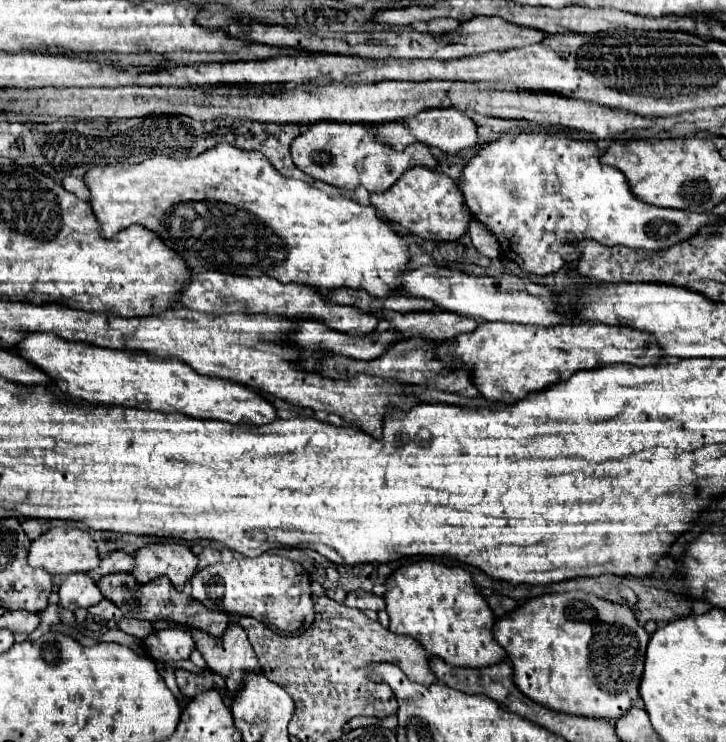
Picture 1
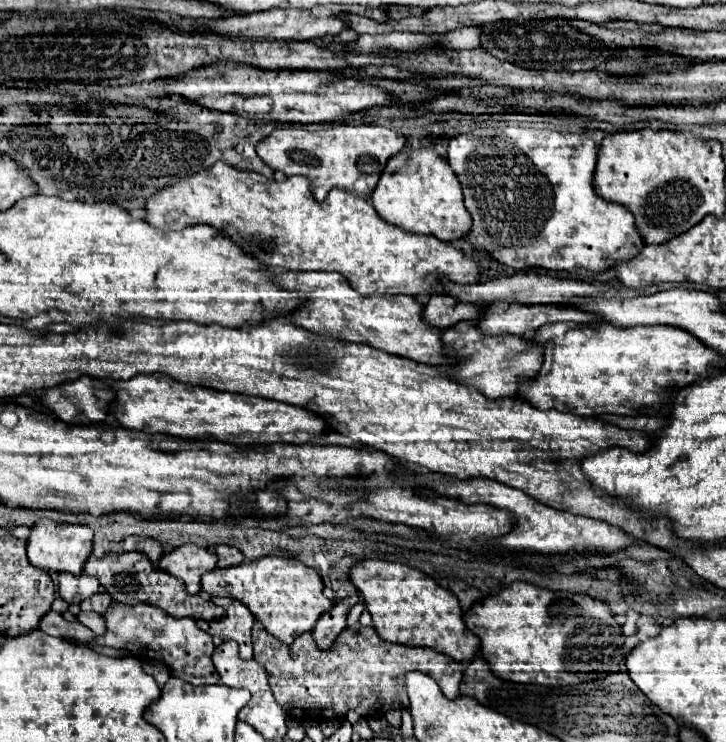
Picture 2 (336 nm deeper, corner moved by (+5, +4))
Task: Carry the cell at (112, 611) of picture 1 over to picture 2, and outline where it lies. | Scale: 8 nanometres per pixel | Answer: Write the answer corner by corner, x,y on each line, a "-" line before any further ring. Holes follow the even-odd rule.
98,592
98,594
94,594
92,598
84,600
84,602
80,604
80,608
82,608
84,612
104,614
104,612
110,608
110,604
112,604
112,598
110,598
106,592

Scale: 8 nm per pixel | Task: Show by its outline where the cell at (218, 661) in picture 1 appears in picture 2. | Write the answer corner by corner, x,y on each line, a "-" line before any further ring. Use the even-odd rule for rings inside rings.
214,598
218,606
226,610
226,616
216,620
216,622
198,622
206,632
212,636
218,636
220,640
234,640
240,646
240,658
242,660
252,660
252,640
250,640
250,630
254,624
252,612
238,600
230,598

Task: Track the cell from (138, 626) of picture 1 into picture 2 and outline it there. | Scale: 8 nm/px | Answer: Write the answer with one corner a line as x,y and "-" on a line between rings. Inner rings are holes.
80,612
78,614
78,622
82,622
84,626
88,626
94,634
104,634
106,632
106,620
102,614
96,612

